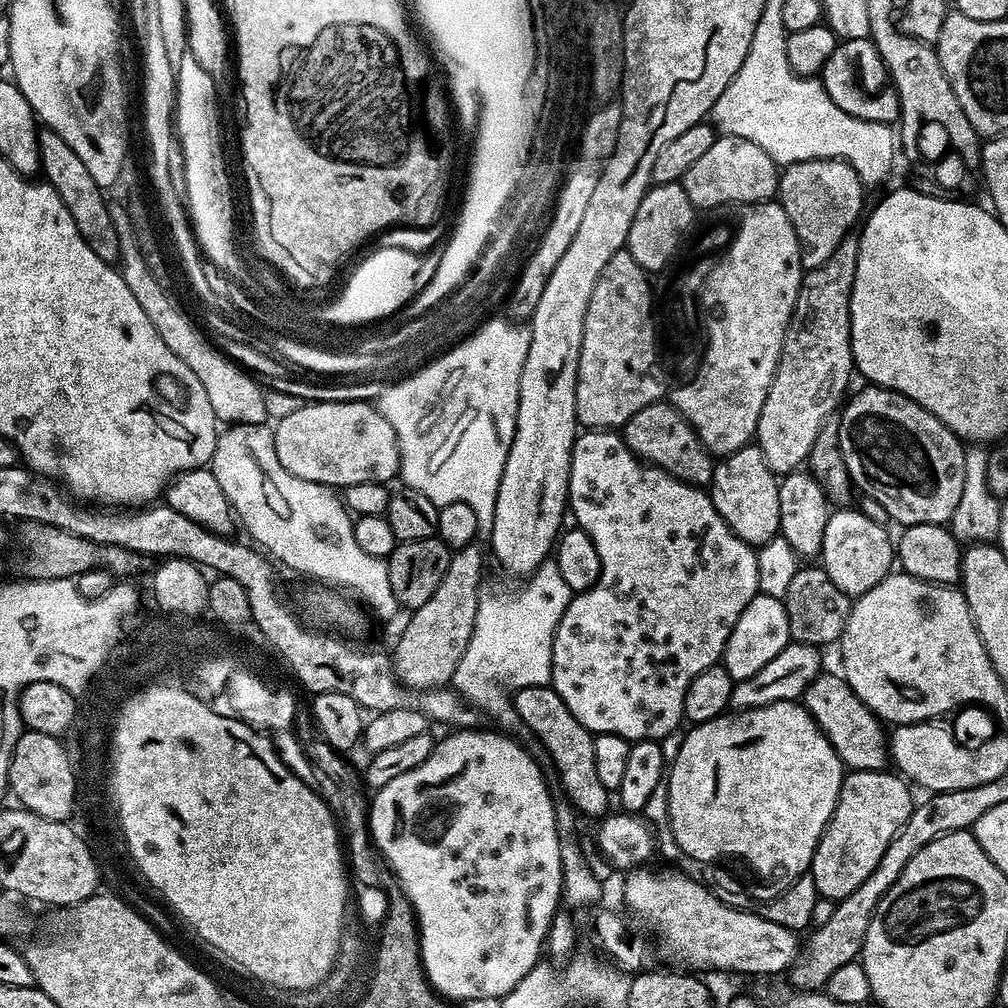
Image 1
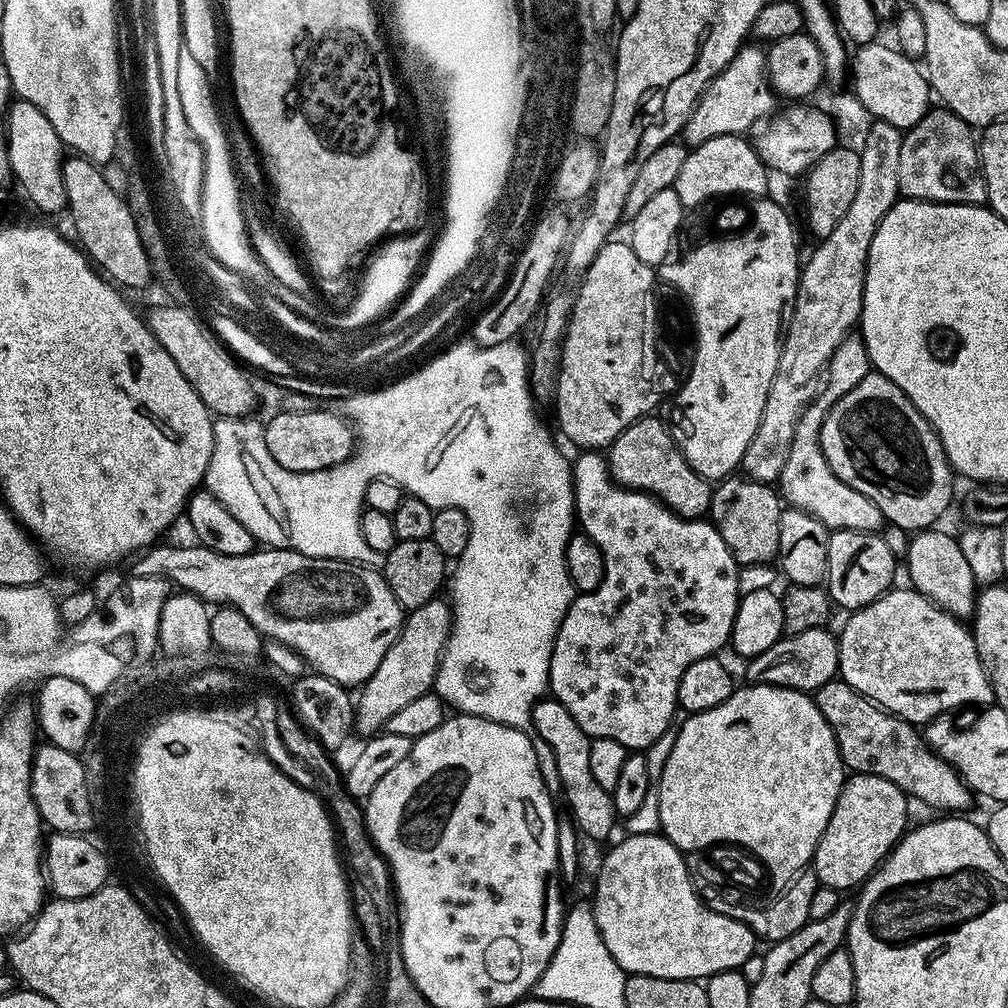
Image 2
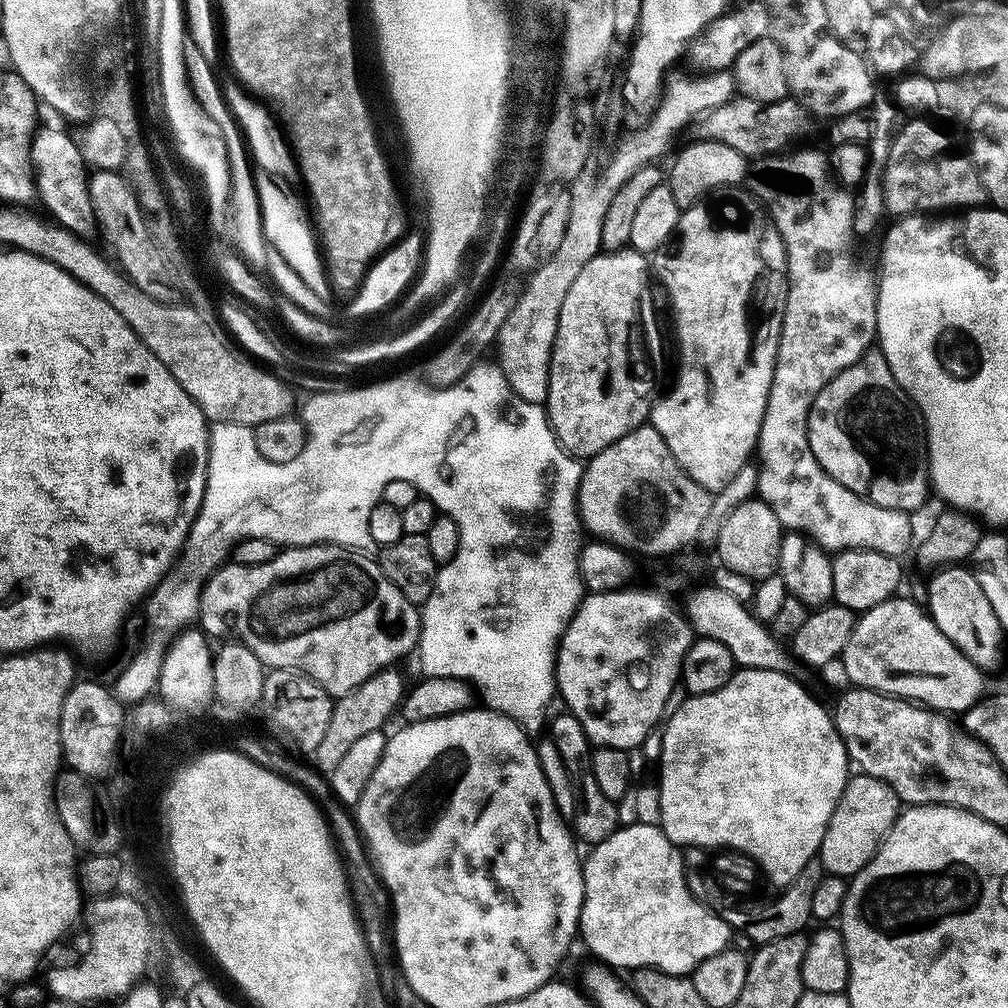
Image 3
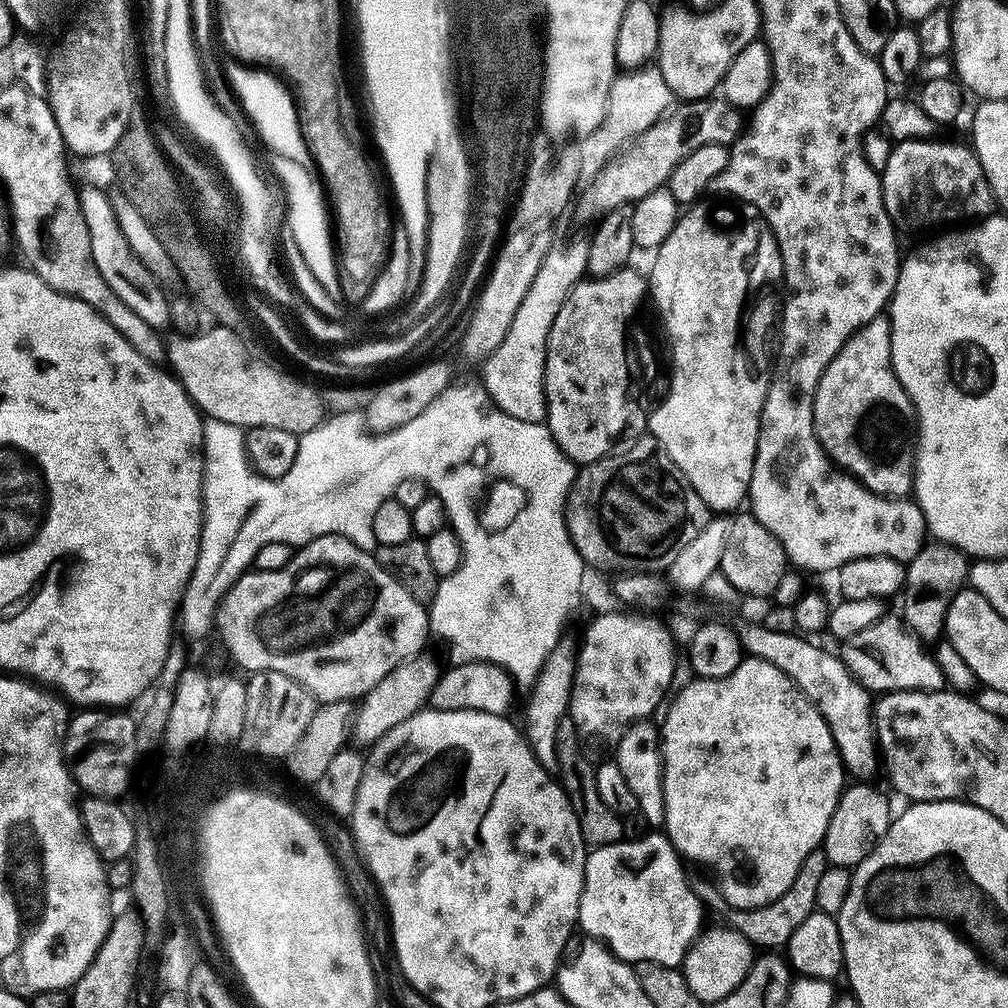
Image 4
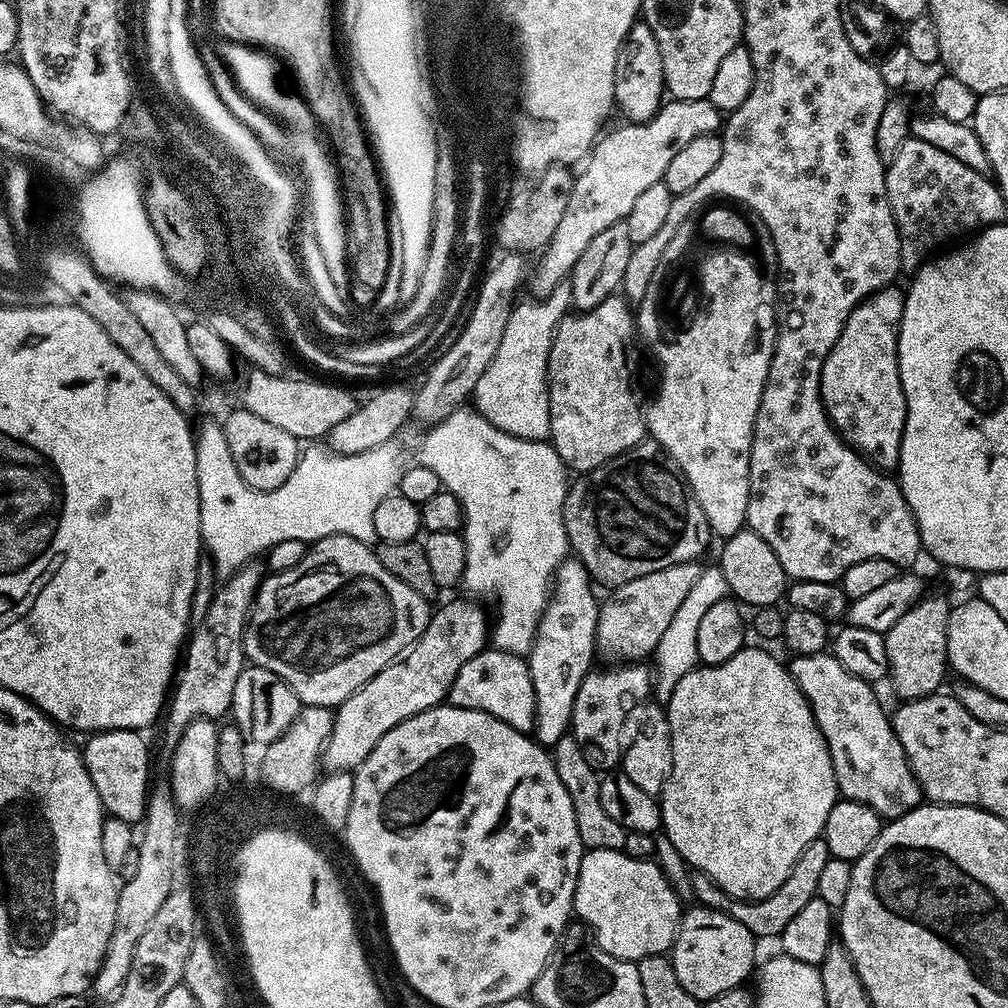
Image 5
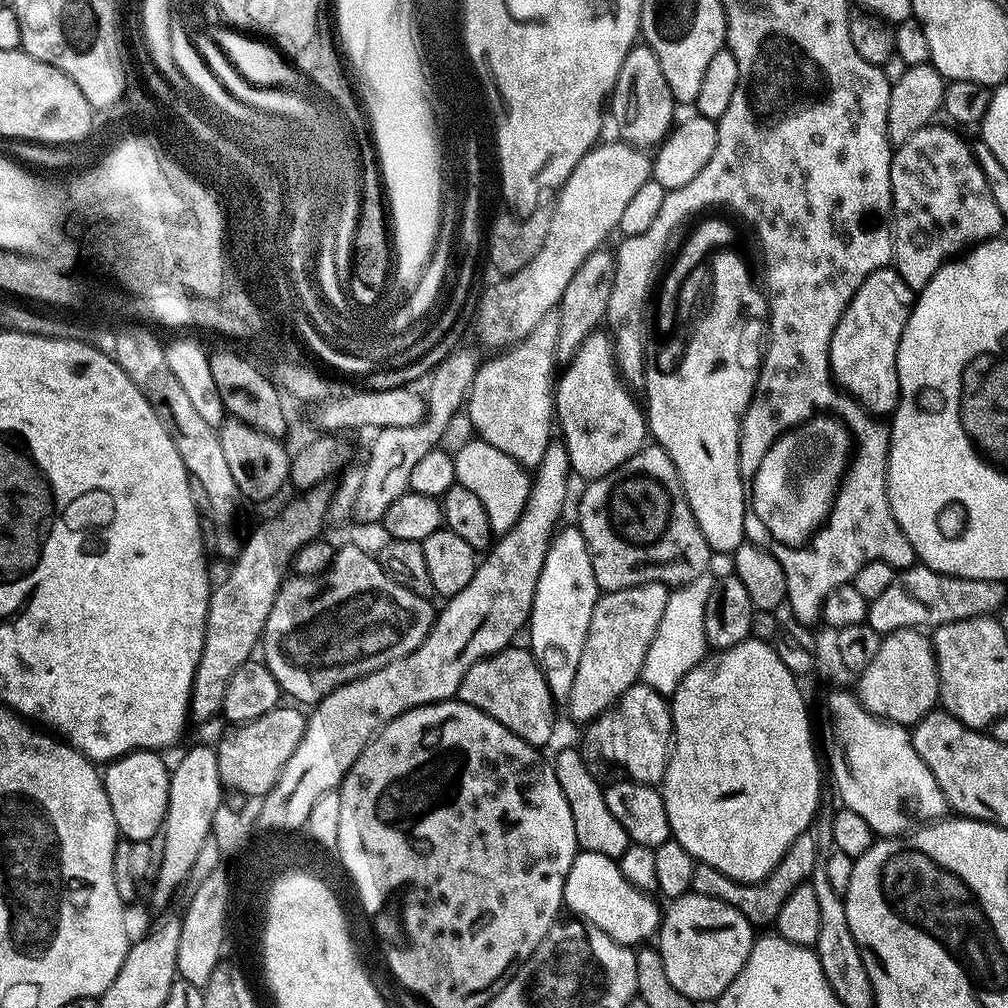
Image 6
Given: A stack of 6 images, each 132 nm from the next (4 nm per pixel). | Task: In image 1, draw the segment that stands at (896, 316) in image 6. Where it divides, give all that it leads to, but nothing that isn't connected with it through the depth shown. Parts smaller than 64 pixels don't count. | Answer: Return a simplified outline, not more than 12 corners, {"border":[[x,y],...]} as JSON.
{"border":[[864,386],[839,413],[853,485],[900,526],[947,525],[965,445]]}

